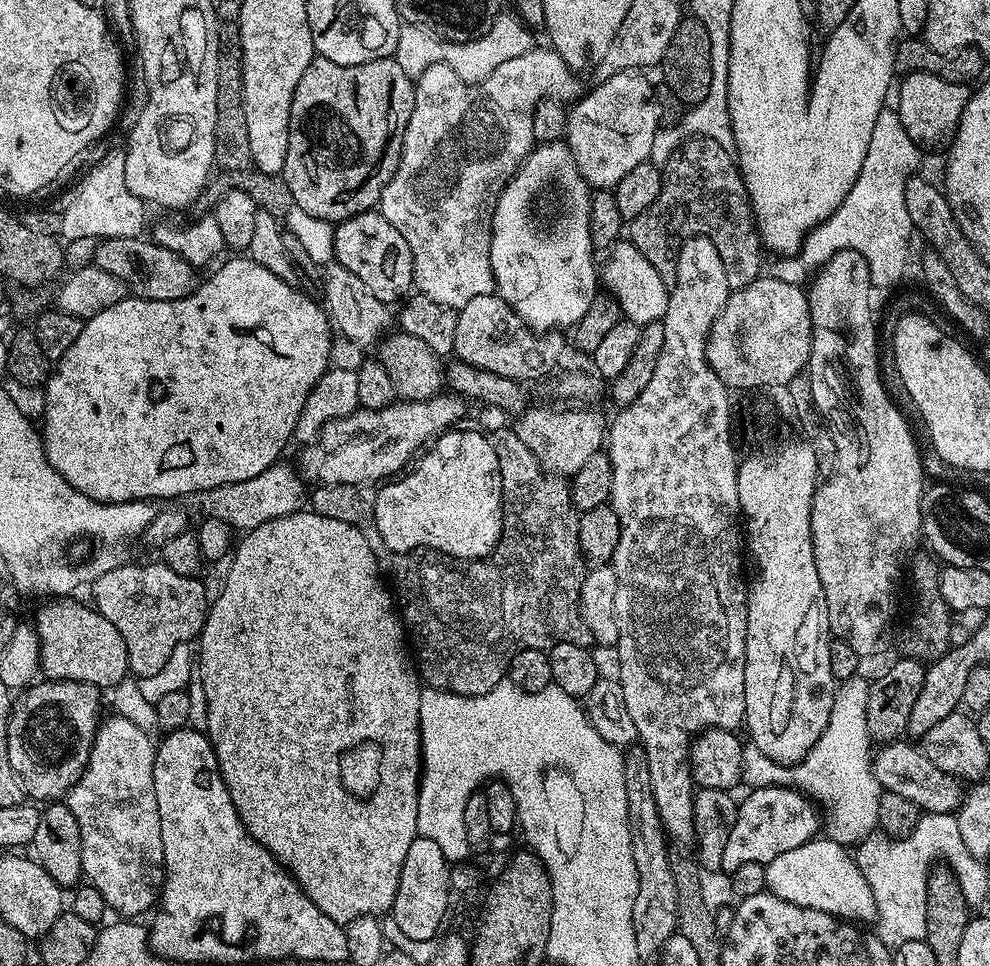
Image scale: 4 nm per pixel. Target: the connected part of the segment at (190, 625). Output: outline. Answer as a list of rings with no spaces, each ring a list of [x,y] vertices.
[[[163,562],[156,564],[124,564],[117,563],[115,568],[106,570],[93,580],[90,585],[92,591],[91,603],[96,611],[104,615],[122,634],[122,642],[126,642],[126,654],[128,655],[128,667],[133,677],[149,676],[157,670],[162,670],[166,658],[174,651],[174,646],[187,644],[199,637],[204,628],[204,619],[208,616],[210,601],[204,589],[203,579],[193,576],[179,576],[170,570]]]

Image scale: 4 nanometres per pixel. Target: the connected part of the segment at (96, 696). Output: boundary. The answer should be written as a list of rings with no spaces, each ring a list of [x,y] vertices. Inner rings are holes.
[[[48,680],[43,682],[44,684],[40,683],[33,683],[15,697],[12,714],[8,717],[8,757],[10,766],[24,785],[25,793],[33,801],[56,802],[80,779],[85,766],[88,765],[96,729],[102,723],[102,715],[100,716],[102,692],[92,684],[73,680]]]

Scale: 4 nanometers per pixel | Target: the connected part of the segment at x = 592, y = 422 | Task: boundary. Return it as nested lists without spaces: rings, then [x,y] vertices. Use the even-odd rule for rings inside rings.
[[[572,406],[565,412],[556,408],[533,408],[520,413],[515,421],[514,430],[522,442],[526,442],[526,450],[534,454],[536,461],[545,472],[561,478],[571,478],[582,470],[582,466],[595,452],[601,451],[606,444],[606,420],[596,406]]]

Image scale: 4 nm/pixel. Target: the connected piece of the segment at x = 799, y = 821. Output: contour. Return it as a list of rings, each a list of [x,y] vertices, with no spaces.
[[[791,786],[753,788],[745,800],[739,801],[736,810],[734,830],[726,841],[726,851],[722,853],[722,869],[730,874],[745,862],[758,862],[767,866],[778,854],[794,850],[807,840],[813,839],[821,831],[822,824],[816,821],[813,801],[805,793]]]

